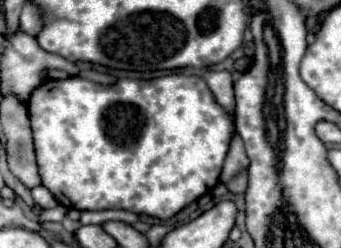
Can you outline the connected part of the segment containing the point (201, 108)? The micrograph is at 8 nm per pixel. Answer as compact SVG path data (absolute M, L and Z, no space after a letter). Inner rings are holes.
M165 75L159 79L151 79L151 81L133 81L133 79L121 79L115 85L99 85L81 77L69 77L63 81L45 81L45 85L41 85L39 89L33 91L33 97L29 101L29 117L31 117L31 129L33 129L33 139L35 139L35 155L37 155L37 165L39 165L39 173L43 179L43 185L55 195L55 199L65 205L65 207L73 207L73 209L125 209L125 211L133 211L133 213L143 213L143 215L151 215L151 217L159 217L159 219L169 219L175 213L179 213L183 207L187 207L189 203L197 201L207 192L209 193L219 181L219 173L225 161L225 155L229 151L231 139L235 135L235 113L229 113L227 109L223 109L215 95L211 93L211 89L207 87L207 83L201 77L195 75Z

